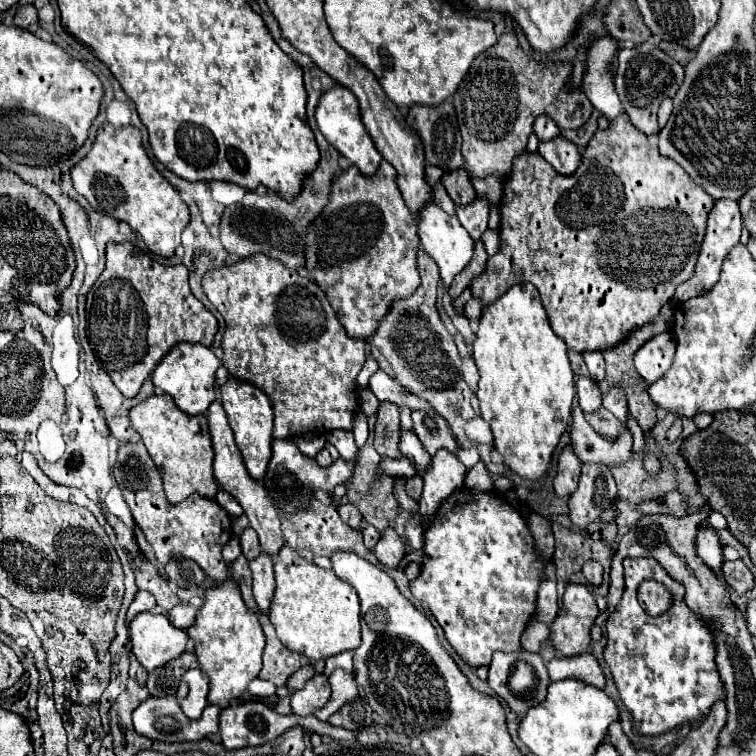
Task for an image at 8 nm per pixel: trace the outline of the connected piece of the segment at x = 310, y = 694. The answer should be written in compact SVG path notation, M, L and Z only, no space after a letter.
M326 674L312 676L306 680L304 688L292 694L292 712L298 716L308 716L316 708L322 708L330 698L330 684Z

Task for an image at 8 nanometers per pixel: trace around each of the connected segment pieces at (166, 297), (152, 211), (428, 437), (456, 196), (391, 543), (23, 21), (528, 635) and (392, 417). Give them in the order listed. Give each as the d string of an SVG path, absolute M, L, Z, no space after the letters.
M108 242L106 268L88 292L86 334L102 368L126 398L134 398L152 368L178 342L212 346L218 320L194 298L184 264L162 266L132 242Z
M104 124L98 130L92 150L72 168L72 184L94 210L126 222L136 234L140 234L152 254L164 258L174 256L190 212L178 190L156 170L148 158L138 128L114 128L112 124Z
M414 410L412 420L414 420L414 432L418 434L418 440L422 442L428 454L438 452L440 448L454 452L454 454L458 452L458 444L454 436L450 434L446 420L440 414L426 412L426 410Z
M458 168L454 172L446 172L442 176L442 184L446 186L454 204L470 204L470 200L474 200L474 196L476 196L472 180L464 168Z
M386 528L384 532L380 532L380 540L374 548L374 554L382 566L398 568L400 560L404 558L404 552L406 552L406 544L402 536L394 532L394 528Z
M28 4L28 6L18 8L18 12L14 16L14 24L18 28L28 30L28 32L36 32L40 26L38 26L38 12L36 12L34 4Z
M532 622L522 636L522 648L528 652L540 652L540 648L548 640L548 636L550 636L550 626L546 626L542 622Z
M382 402L374 426L374 448L382 458L400 458L398 430L400 430L398 406L390 402Z

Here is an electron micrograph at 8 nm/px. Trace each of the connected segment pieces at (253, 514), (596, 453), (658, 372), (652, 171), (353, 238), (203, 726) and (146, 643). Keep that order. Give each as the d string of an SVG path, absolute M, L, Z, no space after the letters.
M216 400L210 410L208 410L208 422L210 422L210 434L212 434L212 444L214 444L214 476L216 476L216 482L220 484L220 488L224 492L228 492L230 496L234 496L238 500L238 504L244 508L248 520L250 520L250 526L258 532L260 536L260 546L262 546L262 552L268 554L268 556L278 556L280 548L284 546L284 534L280 530L280 512L276 510L276 506L270 502L266 490L262 488L260 482L256 482L248 472L246 472L246 466L242 464L242 456L234 444L234 436L230 432L230 426L228 426L228 420L226 420L226 414L222 412L222 404Z
M572 408L572 420L570 420L570 446L574 454L584 462L600 462L610 468L624 464L630 458L632 448L632 432L626 430L618 436L618 440L606 442L600 434L594 432L594 428L584 420L582 408Z
M672 332L656 334L646 344L642 344L640 350L634 354L634 366L638 374L648 384L652 384L670 370L674 352L676 352L676 340Z
M622 112L620 116L610 120L610 126L606 130L596 130L596 134L592 136L592 140L588 142L588 146L586 146L586 150L582 154L582 164L578 166L578 170L570 178L560 176L538 152L530 154L528 150L524 150L522 154L516 156L512 174L504 184L504 204L500 208L500 214L502 214L502 222L500 222L502 246L500 246L498 254L488 258L484 274L480 274L480 276L476 276L472 280L472 284L470 284L472 296L480 298L484 304L492 304L510 286L530 282L540 292L540 300L542 300L542 304L544 304L544 308L546 308L546 312L548 312L548 316L552 320L552 330L568 344L568 348L572 348L576 352L612 348L618 342L622 342L636 326L642 326L642 324L650 322L660 312L660 308L674 296L676 286L686 282L688 276L694 272L694 264L696 264L696 258L698 258L698 248L700 248L702 238L704 238L706 218L708 218L708 212L710 212L712 204L714 204L714 198L708 192L704 192L702 188L698 188L698 184L694 184L694 180L690 180L690 176L686 176L682 166L678 166L670 158L660 156L658 148L652 146L648 142L648 138L642 136L642 132L638 132L630 124L628 116Z
M382 160L380 168L372 176L364 176L356 166L350 166L340 174L338 180L334 180L330 204L314 220L306 234L306 270L326 292L350 338L370 338L376 332L378 322L390 310L394 298L410 296L420 284L416 270L416 252L420 244L416 232L418 224L406 208L394 178L396 170L386 160Z
M148 698L134 710L132 718L134 718L134 730L146 738L162 740L162 742L192 742L218 732L218 714L220 714L220 708L210 704L204 708L202 718L190 720L178 706L176 698Z
M140 612L130 622L132 652L138 662L150 672L186 652L188 634L174 628L166 614Z

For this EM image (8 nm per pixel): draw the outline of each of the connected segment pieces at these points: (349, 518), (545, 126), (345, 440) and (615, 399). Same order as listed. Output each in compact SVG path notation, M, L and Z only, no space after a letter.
M342 504L338 506L340 518L350 526L350 528L362 528L362 514L358 512L358 508L354 504Z
M538 116L534 122L534 132L538 134L540 140L548 140L548 138L556 138L560 134L560 128L554 124L554 120L550 116Z
M334 430L334 432L328 432L326 434L326 440L336 446L336 450L340 452L340 456L344 460L352 460L356 454L358 454L358 446L354 444L354 436L352 432L344 432L344 430Z
M614 386L614 388L610 388L604 396L602 396L602 406L606 408L606 410L610 410L618 420L620 420L620 424L622 426L626 426L626 420L628 420L628 404L626 404L626 394L624 394L624 390L620 388L620 386Z

